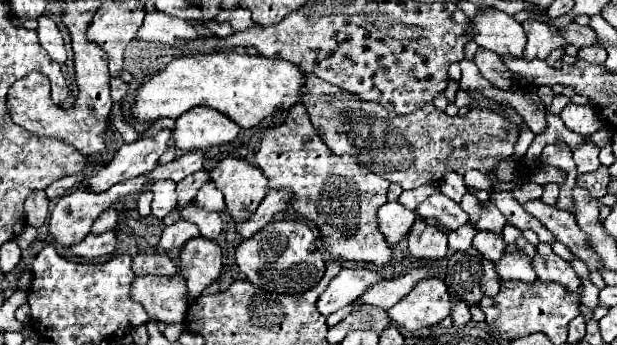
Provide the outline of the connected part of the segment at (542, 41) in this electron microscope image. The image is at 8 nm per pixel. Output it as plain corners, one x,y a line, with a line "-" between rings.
526,20
522,22
522,28
528,36
528,42
526,42
526,50
524,50
524,58
526,60
546,60
550,56
550,52
558,46
566,46
566,40
556,34
550,26
538,22
538,20

